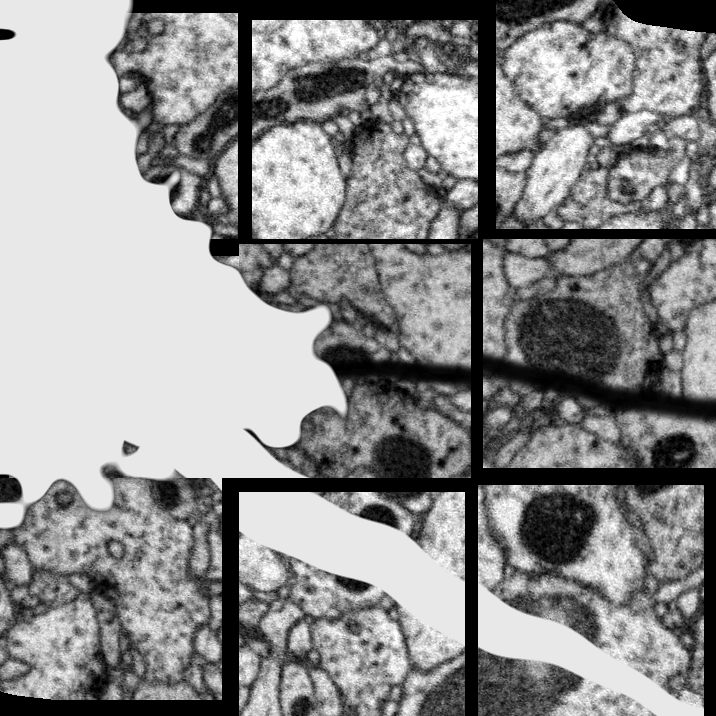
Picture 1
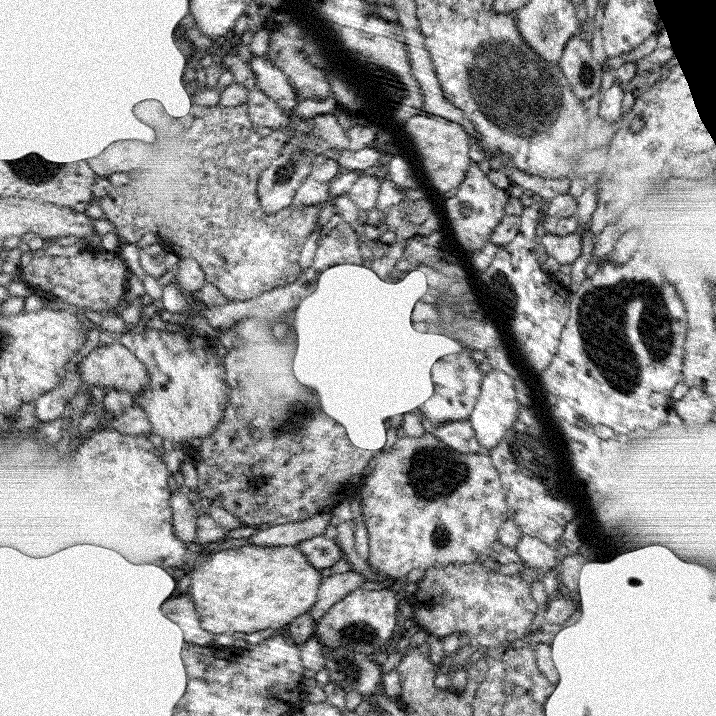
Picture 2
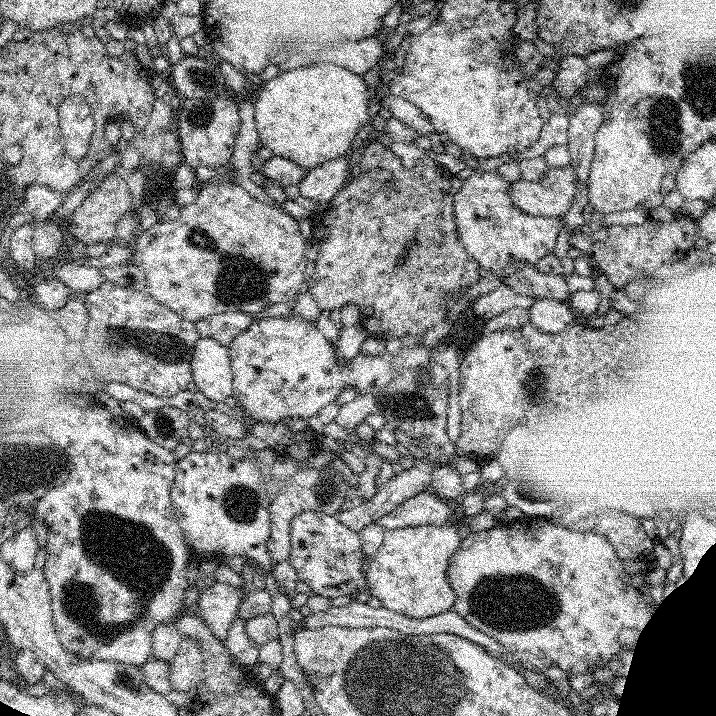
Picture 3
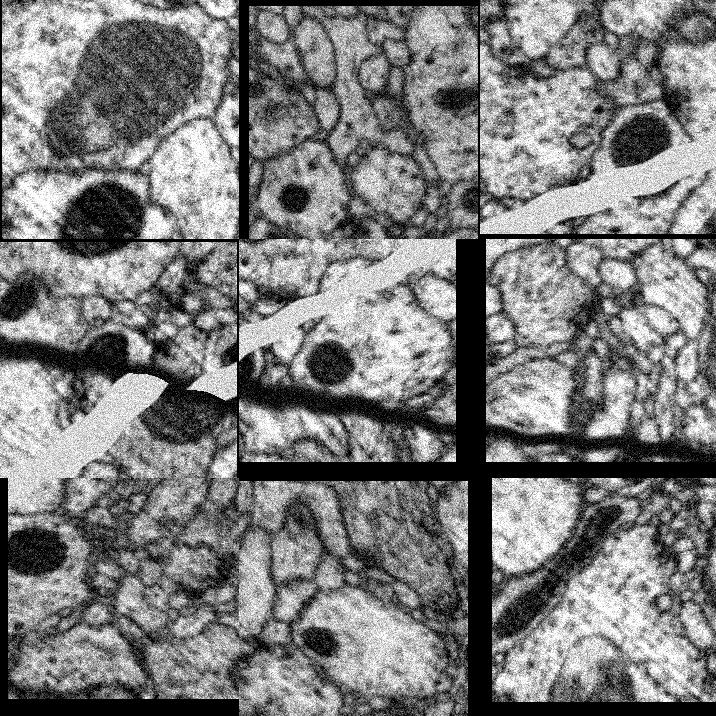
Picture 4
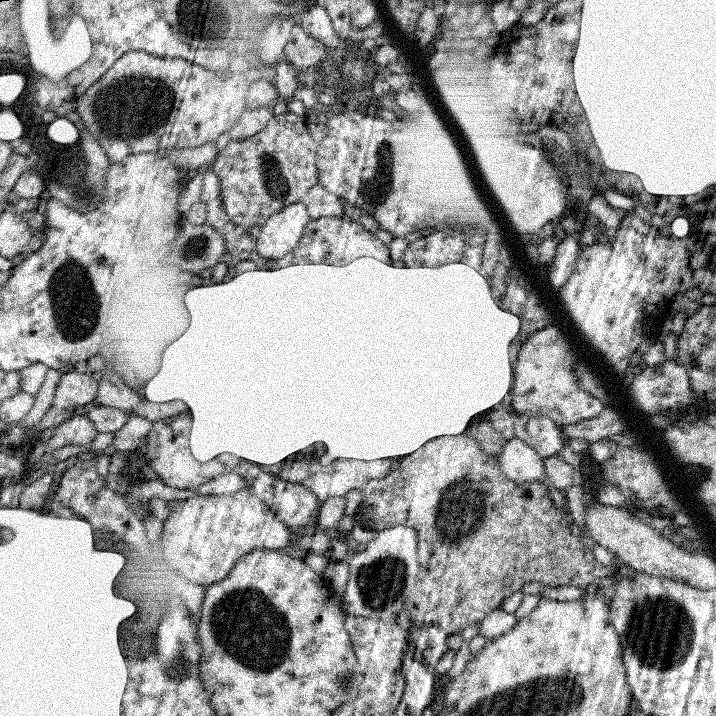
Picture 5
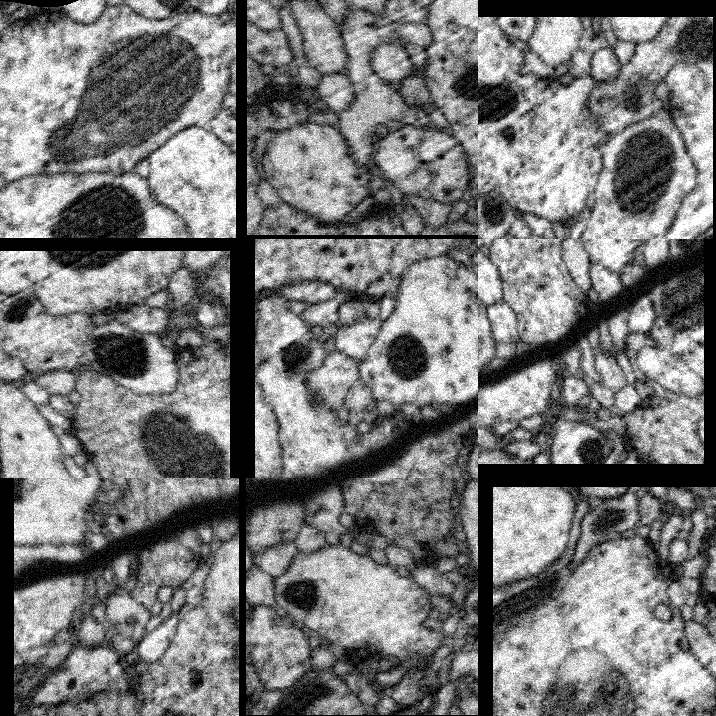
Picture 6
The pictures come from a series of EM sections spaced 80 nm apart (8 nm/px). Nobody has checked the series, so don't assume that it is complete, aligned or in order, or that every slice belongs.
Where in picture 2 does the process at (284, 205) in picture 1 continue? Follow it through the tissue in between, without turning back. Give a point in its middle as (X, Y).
(252, 588)

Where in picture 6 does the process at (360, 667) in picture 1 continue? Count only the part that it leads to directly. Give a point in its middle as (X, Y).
(279, 109)

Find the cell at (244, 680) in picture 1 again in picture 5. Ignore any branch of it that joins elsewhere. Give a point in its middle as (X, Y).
(75, 388)

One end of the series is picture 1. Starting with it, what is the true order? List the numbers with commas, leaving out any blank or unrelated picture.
1, 4, 6, 5, 3, 2

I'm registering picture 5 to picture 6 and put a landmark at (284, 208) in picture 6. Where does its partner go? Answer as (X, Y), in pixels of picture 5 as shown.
(236, 473)

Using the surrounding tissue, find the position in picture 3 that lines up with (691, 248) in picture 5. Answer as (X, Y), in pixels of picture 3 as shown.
(473, 3)

